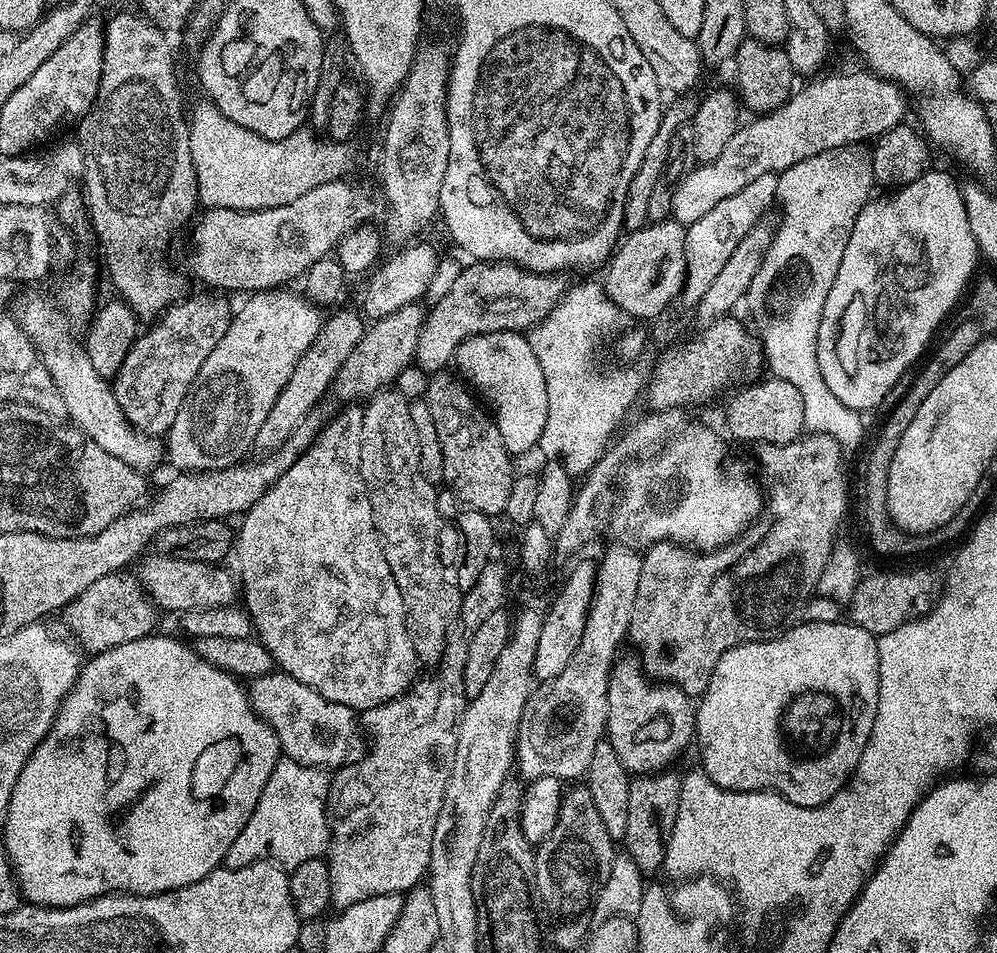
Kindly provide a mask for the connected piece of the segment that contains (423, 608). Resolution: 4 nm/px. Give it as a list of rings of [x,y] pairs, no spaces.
[[[381,390],[371,397],[363,405],[364,417],[362,418],[362,450],[360,451],[360,473],[366,482],[366,490],[370,498],[372,507],[372,517],[376,533],[382,546],[382,554],[386,554],[386,562],[390,566],[390,574],[394,574],[394,582],[398,582],[398,590],[402,594],[404,603],[404,617],[406,618],[406,630],[410,634],[410,642],[414,646],[414,654],[421,665],[429,664],[435,666],[440,663],[444,657],[444,647],[448,645],[448,632],[456,622],[456,616],[460,612],[460,602],[462,599],[461,589],[457,588],[455,583],[444,573],[444,568],[440,565],[440,508],[436,505],[437,489],[426,478],[422,478],[420,469],[420,455],[418,454],[418,433],[414,431],[414,418],[410,418],[410,401],[402,393],[395,390]]]

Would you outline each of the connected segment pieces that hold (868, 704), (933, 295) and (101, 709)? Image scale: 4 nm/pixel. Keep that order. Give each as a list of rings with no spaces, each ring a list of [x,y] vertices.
[[[816,620],[813,624],[797,623],[772,640],[739,644],[737,648],[726,650],[726,654],[718,658],[718,666],[714,666],[708,689],[699,697],[698,707],[695,709],[694,733],[695,743],[700,743],[700,760],[704,763],[701,764],[702,770],[718,787],[729,788],[732,792],[777,792],[782,798],[803,808],[822,806],[830,798],[834,798],[838,790],[844,788],[852,777],[852,771],[858,766],[858,758],[862,758],[862,750],[870,738],[878,710],[878,646],[877,637],[862,630],[862,626],[851,622],[843,623],[831,624],[828,620]]]
[[[929,170],[905,188],[889,191],[888,196],[880,196],[877,200],[868,200],[854,222],[854,230],[850,230],[850,242],[846,242],[846,251],[842,254],[842,266],[838,266],[838,275],[834,277],[834,286],[830,286],[830,294],[826,294],[826,306],[822,306],[822,318],[818,322],[818,338],[816,339],[816,357],[818,370],[830,394],[842,402],[842,406],[851,408],[853,412],[867,413],[867,408],[876,408],[892,392],[892,387],[904,376],[904,371],[924,352],[924,347],[932,340],[936,327],[948,316],[948,311],[960,300],[960,295],[969,287],[968,279],[976,268],[978,249],[976,239],[970,230],[970,222],[966,218],[964,195],[961,187],[946,172]]]
[[[160,635],[143,636],[134,642],[95,653],[89,659],[92,661],[89,664],[87,661],[81,667],[80,677],[69,690],[68,697],[61,702],[50,730],[42,742],[38,742],[26,766],[22,766],[18,782],[14,782],[6,818],[2,822],[2,847],[8,855],[8,861],[12,863],[16,887],[29,905],[72,908],[75,904],[85,904],[87,900],[109,894],[153,896],[190,886],[206,878],[206,874],[223,865],[230,846],[234,846],[234,838],[238,838],[238,834],[242,834],[242,826],[250,822],[250,814],[254,814],[254,806],[258,806],[258,798],[262,798],[262,790],[277,760],[281,759],[278,738],[252,708],[245,685],[230,673],[210,666],[210,662],[202,659],[191,643]]]

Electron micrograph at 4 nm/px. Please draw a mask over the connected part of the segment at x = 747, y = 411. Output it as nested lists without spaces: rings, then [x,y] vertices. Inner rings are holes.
[[[767,378],[736,392],[724,408],[724,424],[728,427],[727,435],[736,440],[745,440],[748,444],[785,444],[800,439],[805,431],[804,407],[802,394],[785,380]]]

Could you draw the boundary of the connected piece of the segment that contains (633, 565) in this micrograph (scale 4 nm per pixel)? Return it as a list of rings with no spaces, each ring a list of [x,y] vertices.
[[[613,543],[612,548],[608,548],[604,552],[604,557],[598,560],[596,564],[596,589],[592,595],[592,605],[588,607],[588,617],[586,618],[586,628],[582,630],[582,642],[578,642],[578,650],[574,650],[574,658],[570,658],[570,662],[566,666],[566,670],[562,670],[562,674],[558,674],[558,678],[553,680],[543,681],[539,686],[533,687],[532,696],[524,703],[524,709],[522,710],[522,722],[520,723],[520,729],[516,735],[516,754],[514,757],[515,763],[520,766],[519,775],[523,777],[525,781],[531,782],[542,778],[543,776],[553,776],[558,778],[561,782],[576,782],[576,780],[585,775],[590,766],[590,758],[594,754],[594,746],[598,746],[598,742],[605,739],[606,729],[608,726],[608,707],[606,706],[606,690],[608,689],[608,679],[610,678],[610,670],[613,664],[618,659],[618,653],[621,651],[620,643],[625,643],[628,635],[628,627],[630,626],[630,610],[632,609],[632,603],[634,602],[634,594],[638,590],[638,578],[642,574],[642,562],[644,561],[643,555],[635,548],[628,548],[625,544]]]

